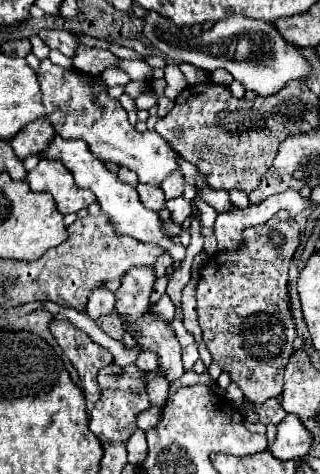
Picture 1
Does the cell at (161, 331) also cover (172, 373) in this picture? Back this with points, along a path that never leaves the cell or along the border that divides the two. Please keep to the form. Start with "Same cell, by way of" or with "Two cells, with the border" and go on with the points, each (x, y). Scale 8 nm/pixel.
Same cell, by way of (173, 372)

